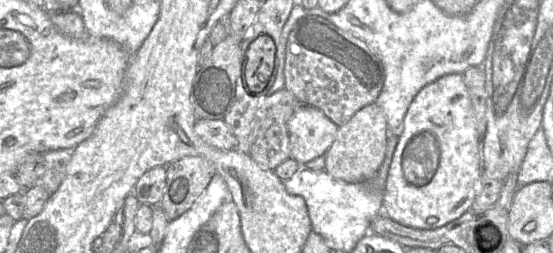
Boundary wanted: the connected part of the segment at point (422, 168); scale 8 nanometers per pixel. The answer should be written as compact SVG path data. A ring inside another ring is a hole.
M463 74L444 75L424 86L407 110L382 193L382 212L407 227L440 228L470 210L482 174L481 140Z

